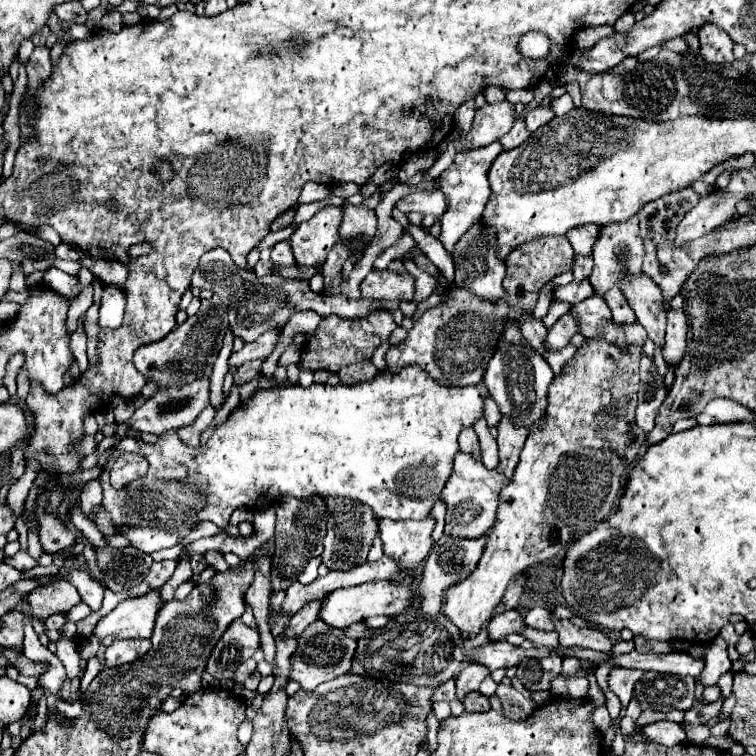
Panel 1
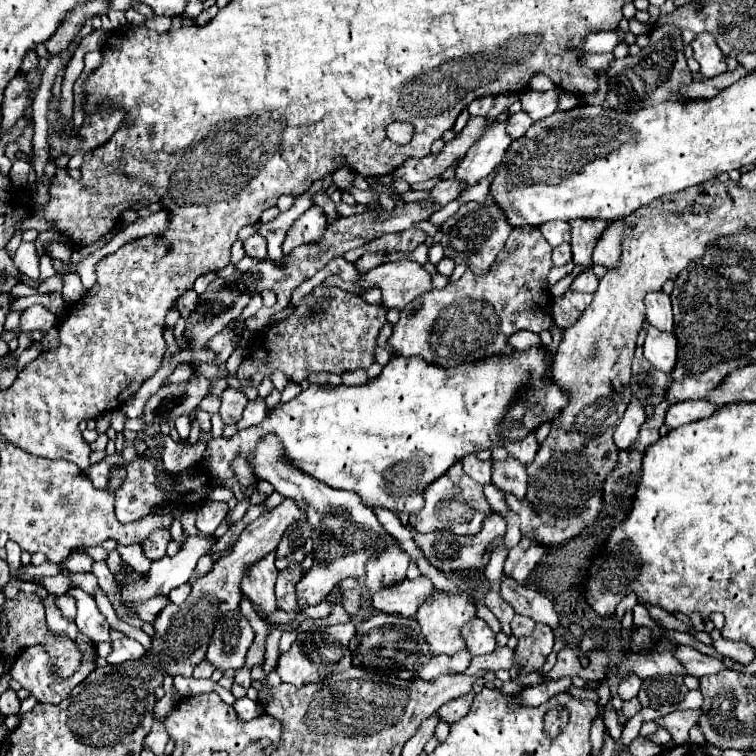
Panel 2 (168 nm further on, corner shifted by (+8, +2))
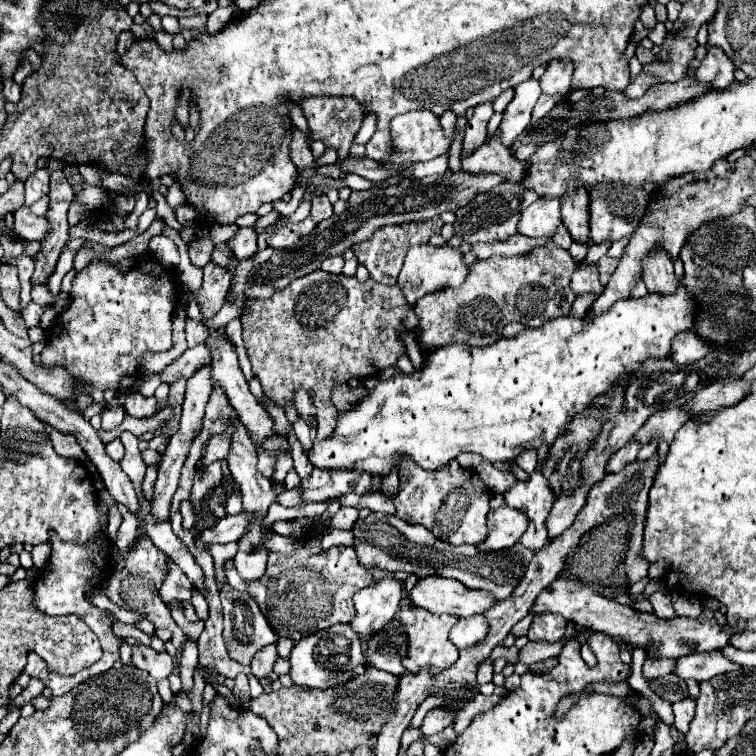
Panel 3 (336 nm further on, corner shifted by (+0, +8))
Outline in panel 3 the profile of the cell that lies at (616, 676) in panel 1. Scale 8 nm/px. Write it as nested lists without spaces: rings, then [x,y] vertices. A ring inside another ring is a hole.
[[[721,650],[705,652],[705,654],[681,656],[677,660],[677,666],[675,666],[675,672],[677,672],[679,678],[683,678],[683,680],[693,678],[697,682],[711,680],[713,676],[727,674],[727,672],[733,672],[733,670],[741,670],[741,666],[731,662],[731,660],[727,660]]]

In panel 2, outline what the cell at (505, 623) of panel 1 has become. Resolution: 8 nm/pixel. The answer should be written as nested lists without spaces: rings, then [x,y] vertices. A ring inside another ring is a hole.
[[[475,618],[475,620],[467,622],[467,626],[463,626],[463,638],[473,656],[495,650],[495,632],[481,618]]]

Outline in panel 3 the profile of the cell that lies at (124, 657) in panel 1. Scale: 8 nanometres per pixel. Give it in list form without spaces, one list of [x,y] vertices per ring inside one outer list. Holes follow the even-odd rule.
[[[149,646],[133,648],[133,666],[149,672],[157,682],[167,678],[173,670],[173,658],[167,652],[155,652]]]

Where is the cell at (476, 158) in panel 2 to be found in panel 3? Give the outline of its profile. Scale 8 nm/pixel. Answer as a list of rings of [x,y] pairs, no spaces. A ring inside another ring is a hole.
[[[535,78],[525,80],[523,84],[519,84],[515,88],[515,96],[509,102],[509,106],[505,108],[503,122],[501,122],[501,138],[503,138],[505,146],[511,146],[515,136],[519,136],[519,132],[525,130],[539,96],[541,96],[539,80],[535,80]]]

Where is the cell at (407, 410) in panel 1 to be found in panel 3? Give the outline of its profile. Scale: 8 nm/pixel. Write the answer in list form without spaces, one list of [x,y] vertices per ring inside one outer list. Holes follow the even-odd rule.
[[[679,280],[679,288],[675,290],[675,296],[647,294],[643,298],[633,298],[631,296],[627,300],[617,300],[607,312],[591,318],[591,322],[585,322],[585,318],[577,318],[577,316],[569,314],[569,316],[561,316],[561,318],[555,318],[555,320],[547,320],[539,328],[525,328],[523,332],[519,332],[513,338],[499,338],[495,344],[489,344],[489,346],[483,346],[483,348],[467,348],[467,344],[451,344],[451,346],[437,348],[431,356],[425,358],[423,370],[415,370],[411,376],[407,376],[403,372],[397,372],[389,380],[379,382],[373,390],[369,390],[369,396],[363,402],[359,402],[353,410],[339,412],[337,428],[335,428],[333,436],[327,438],[327,440],[315,440],[315,444],[309,452],[309,462],[317,468],[345,468],[345,470],[367,472],[371,476],[385,476],[389,472],[391,464],[397,464],[403,458],[403,454],[413,458],[415,464],[419,464],[425,470],[443,468],[449,460],[453,460],[461,452],[481,454],[483,460],[487,460],[487,462],[513,460],[523,450],[533,448],[535,442],[541,442],[541,446],[543,444],[551,446],[551,442],[555,442],[557,436],[567,432],[567,424],[573,420],[573,416],[583,412],[587,408],[587,404],[591,404],[603,392],[609,392],[613,386],[627,388],[633,382],[633,376],[641,370],[641,362],[645,358],[669,358],[671,356],[671,340],[675,338],[675,334],[679,334],[683,330],[695,330],[695,300],[685,290],[683,280]]]

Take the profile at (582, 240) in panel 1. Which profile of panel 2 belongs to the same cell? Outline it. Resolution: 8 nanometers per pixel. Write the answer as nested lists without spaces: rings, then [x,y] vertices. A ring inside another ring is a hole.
[[[545,222],[543,226],[539,226],[541,234],[547,238],[547,242],[551,246],[559,246],[563,242],[567,242],[567,234],[571,234],[571,228],[569,228],[569,222]]]

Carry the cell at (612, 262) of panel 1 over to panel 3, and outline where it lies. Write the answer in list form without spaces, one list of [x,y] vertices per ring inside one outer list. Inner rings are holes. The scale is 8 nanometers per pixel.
[[[579,188],[575,196],[563,196],[561,212],[563,226],[569,230],[571,238],[585,244],[589,240],[589,194]]]

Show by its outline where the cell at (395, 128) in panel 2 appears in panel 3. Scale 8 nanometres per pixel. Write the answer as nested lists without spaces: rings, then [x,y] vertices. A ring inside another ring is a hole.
[[[415,110],[415,112],[395,116],[395,120],[391,120],[391,142],[395,146],[395,152],[391,154],[391,158],[387,158],[381,164],[383,166],[403,166],[403,164],[427,162],[431,158],[437,158],[451,148],[455,134],[457,134],[457,130],[453,132],[451,138],[447,138],[439,124],[439,118],[431,110]]]

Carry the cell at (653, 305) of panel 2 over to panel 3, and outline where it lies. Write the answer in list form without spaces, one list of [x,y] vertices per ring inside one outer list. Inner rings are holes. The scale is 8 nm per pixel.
[[[653,250],[643,260],[643,282],[649,292],[673,294],[677,290],[677,278],[673,274],[673,262],[663,250]]]

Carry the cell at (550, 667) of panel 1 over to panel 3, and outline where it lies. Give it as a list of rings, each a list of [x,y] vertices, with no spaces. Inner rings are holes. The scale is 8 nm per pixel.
[[[537,614],[533,616],[531,628],[527,632],[529,640],[547,640],[547,642],[557,642],[565,634],[567,620],[563,616],[551,616],[551,614]]]

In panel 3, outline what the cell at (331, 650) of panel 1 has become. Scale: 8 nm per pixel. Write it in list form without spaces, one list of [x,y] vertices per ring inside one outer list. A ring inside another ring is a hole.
[[[335,624],[329,630],[301,638],[291,650],[291,680],[297,686],[309,688],[333,688],[335,684],[347,682],[367,670],[361,640],[349,628],[349,624]]]

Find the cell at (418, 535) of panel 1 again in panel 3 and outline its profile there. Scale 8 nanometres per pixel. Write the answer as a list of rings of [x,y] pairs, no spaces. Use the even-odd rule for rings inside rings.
[[[383,578],[369,588],[359,590],[353,596],[355,618],[349,622],[355,628],[355,634],[369,638],[393,620],[403,600],[403,582],[395,578]]]

